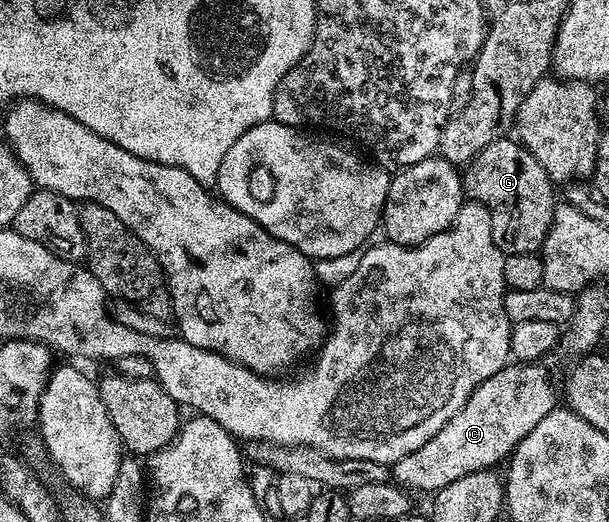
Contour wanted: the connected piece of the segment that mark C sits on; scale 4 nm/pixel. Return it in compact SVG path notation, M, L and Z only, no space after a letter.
M544 362L505 364L498 374L486 378L486 382L473 390L454 418L450 418L426 446L397 462L395 483L408 490L421 488L427 494L435 494L466 474L495 469L495 464L499 460L507 461L522 438L557 407L556 392L558 396L557 385L556 388L552 385L552 372Z

